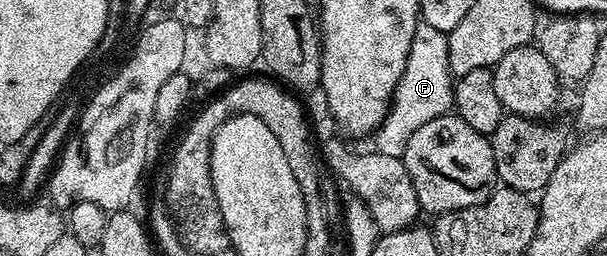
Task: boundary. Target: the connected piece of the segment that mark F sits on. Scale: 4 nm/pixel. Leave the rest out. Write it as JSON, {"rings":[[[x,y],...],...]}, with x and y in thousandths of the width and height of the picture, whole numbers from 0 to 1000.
{"rings":[[[695,90],[682,121],[682,168],[675,168],[675,215],[669,230],[669,277],[662,277],[662,309],[646,379],[646,422],[616,523],[618,594],[664,617],[675,527],[682,527],[689,496],[708,480],[708,465],[733,453],[746,410],[748,305],[741,277],[738,133],[722,121],[722,105]]]}

